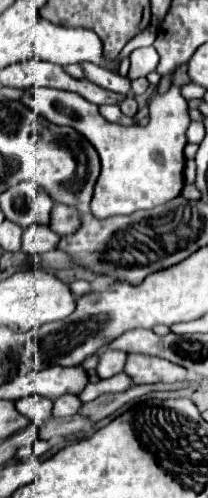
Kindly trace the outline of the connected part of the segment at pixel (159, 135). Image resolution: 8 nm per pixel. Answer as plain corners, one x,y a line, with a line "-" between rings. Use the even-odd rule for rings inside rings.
32,86
26,88
20,102
30,106
34,112
42,114
54,124
62,126
74,126
80,134
88,138
88,142
94,144
94,148
100,154
102,162
102,172
98,176
98,182
94,186
94,196
92,196
92,214
98,218
108,218
116,214
128,214
144,208
154,208
156,204
164,204
172,200
174,196
180,196
182,186
184,186
184,146
186,146
186,128
190,124
188,116
188,102
180,94
180,86
172,86
166,94
156,94
150,102
150,122
146,126
122,126
108,122
100,116
98,106
88,102
86,98
78,96
76,92
66,92
58,88
44,88
44,86

